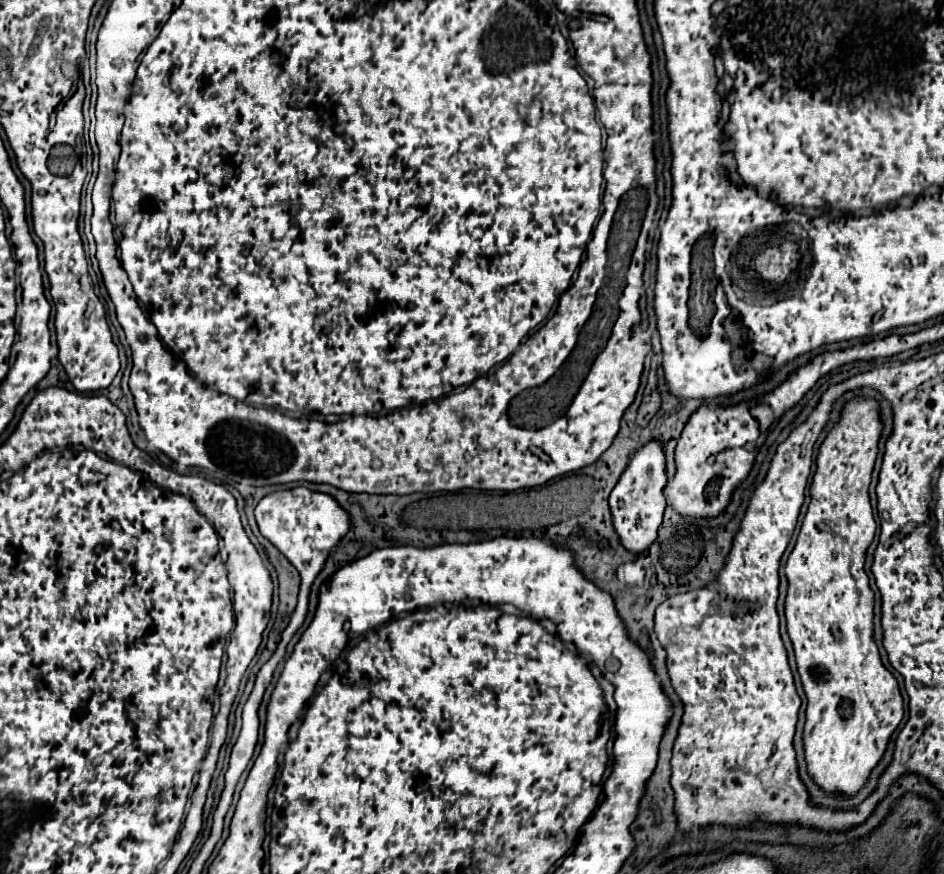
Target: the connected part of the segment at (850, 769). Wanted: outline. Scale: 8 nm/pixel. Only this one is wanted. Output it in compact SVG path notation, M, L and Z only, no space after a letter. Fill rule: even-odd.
M854 399L846 405L840 423L828 433L820 447L808 513L804 517L796 547L786 563L786 577L790 583L786 597L788 635L794 645L798 673L808 699L804 725L808 773L826 791L842 791L848 795L854 795L864 785L870 769L884 755L890 735L904 717L898 681L882 665L880 651L874 641L874 593L864 571L866 551L876 533L868 485L878 453L880 431L882 425L878 419L878 405L872 399ZM844 699L852 703L850 717L840 717L838 713L838 705Z

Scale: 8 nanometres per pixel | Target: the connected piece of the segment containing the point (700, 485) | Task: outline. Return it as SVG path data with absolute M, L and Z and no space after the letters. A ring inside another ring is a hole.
M746 405L736 407L700 407L686 423L678 439L674 457L676 473L664 487L668 505L680 517L712 519L726 511L732 493L744 483L754 467L756 455L766 441L770 429L762 431L758 419Z

